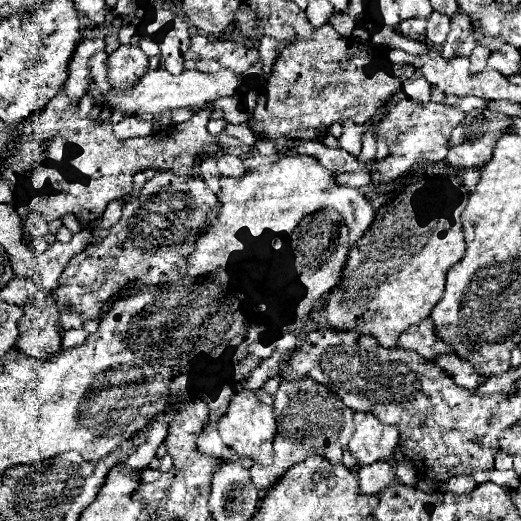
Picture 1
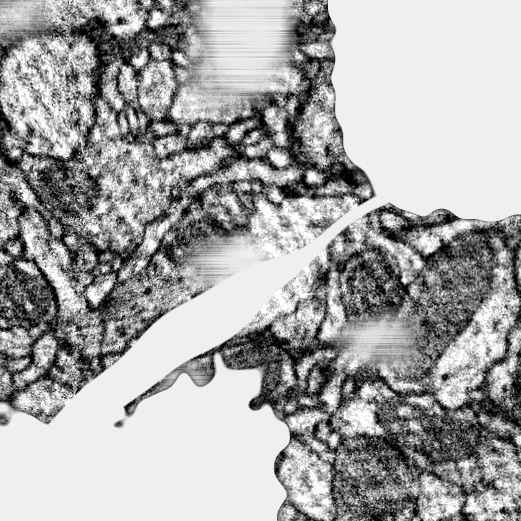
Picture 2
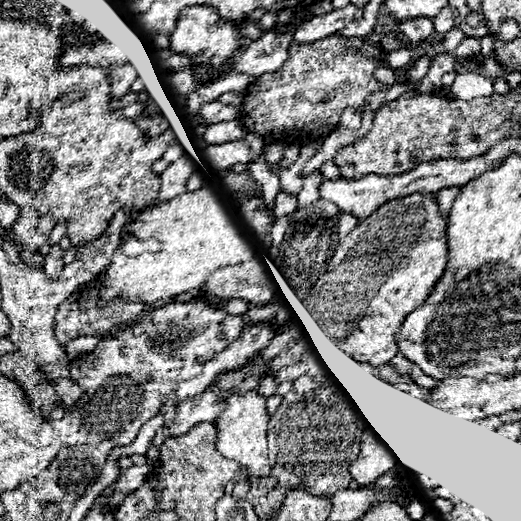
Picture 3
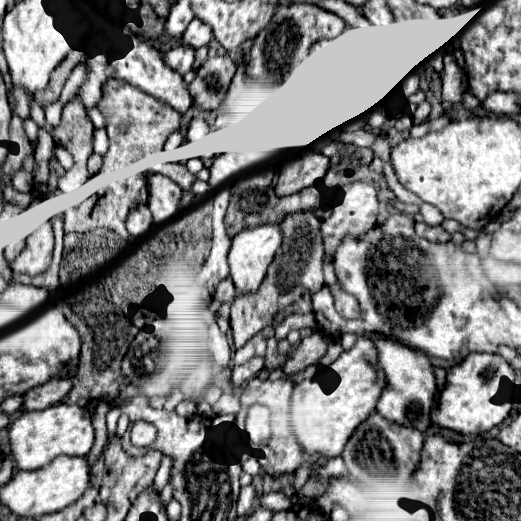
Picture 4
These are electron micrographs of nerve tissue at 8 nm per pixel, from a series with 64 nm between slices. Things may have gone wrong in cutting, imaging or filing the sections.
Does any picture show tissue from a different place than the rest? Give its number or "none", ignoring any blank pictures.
4

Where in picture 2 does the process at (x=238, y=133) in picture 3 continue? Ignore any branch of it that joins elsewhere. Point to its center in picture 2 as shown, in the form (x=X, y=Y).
(x=258, y=152)

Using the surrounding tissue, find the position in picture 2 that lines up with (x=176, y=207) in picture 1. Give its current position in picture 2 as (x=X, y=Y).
(x=210, y=226)

